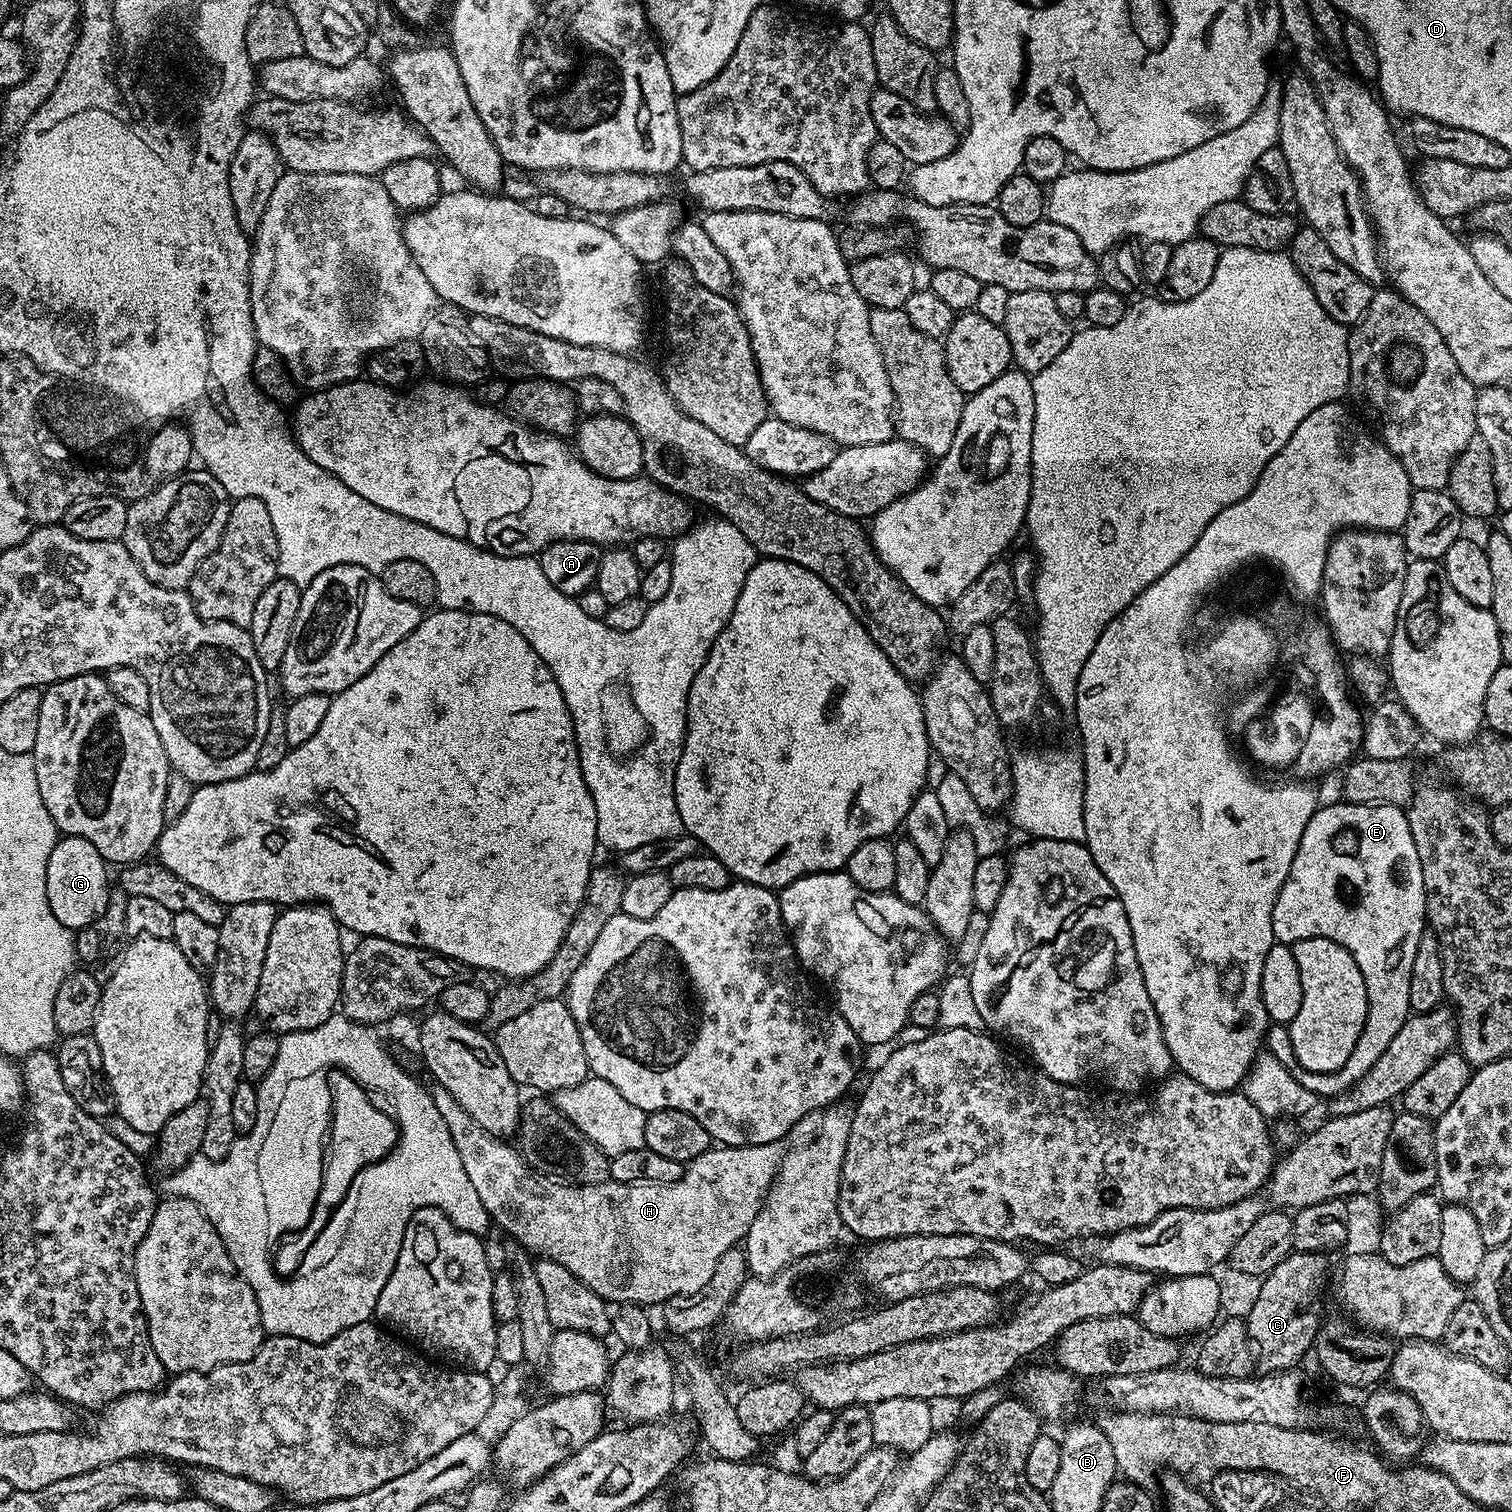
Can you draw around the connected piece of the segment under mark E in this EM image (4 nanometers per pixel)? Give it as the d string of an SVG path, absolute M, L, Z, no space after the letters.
M1328 804L1317 807L1315 814L1302 830L1298 854L1290 862L1290 874L1278 890L1278 902L1272 911L1272 929L1277 944L1292 945L1304 938L1328 938L1344 946L1354 956L1366 984L1368 1013L1361 1036L1346 1064L1332 1073L1305 1075L1304 1085L1320 1098L1331 1098L1347 1088L1353 1088L1382 1058L1394 1034L1402 1030L1410 1015L1410 970L1414 967L1414 953L1418 938L1426 930L1426 894L1422 882L1422 862L1418 862L1418 846L1410 834L1407 811L1394 804Z

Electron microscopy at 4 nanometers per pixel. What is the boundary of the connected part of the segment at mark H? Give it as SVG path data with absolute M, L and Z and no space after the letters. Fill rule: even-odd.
M433 1083L430 1091L438 1114L446 1121L446 1130L450 1130L450 1138L454 1138L466 1178L470 1178L474 1190L478 1190L478 1198L482 1198L482 1206L486 1206L491 1223L509 1232L511 1239L529 1253L566 1266L570 1274L590 1286L590 1290L606 1302L616 1300L660 1306L678 1294L702 1290L702 1286L710 1282L718 1258L722 1258L726 1250L737 1247L748 1235L780 1168L782 1148L779 1143L751 1144L741 1148L713 1146L698 1158L689 1160L682 1178L669 1184L621 1182L611 1178L605 1184L574 1184L531 1168L520 1157L519 1151L508 1145L507 1139L482 1130L482 1126L458 1106L442 1085Z

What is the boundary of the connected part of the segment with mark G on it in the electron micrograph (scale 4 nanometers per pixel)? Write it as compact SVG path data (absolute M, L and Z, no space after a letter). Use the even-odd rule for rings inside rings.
M61 837L51 851L46 868L47 902L54 918L73 932L93 927L108 906L108 871L107 861L89 839Z

